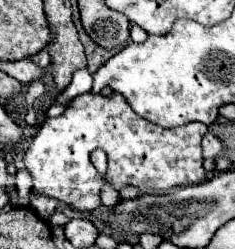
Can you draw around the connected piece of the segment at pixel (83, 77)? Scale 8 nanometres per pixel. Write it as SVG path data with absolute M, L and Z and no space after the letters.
M78 69L74 75L72 75L72 81L70 85L62 91L62 95L56 99L56 103L66 103L86 91L90 91L90 85L92 85L92 75L86 71L86 69Z

